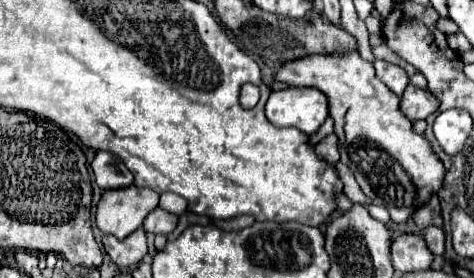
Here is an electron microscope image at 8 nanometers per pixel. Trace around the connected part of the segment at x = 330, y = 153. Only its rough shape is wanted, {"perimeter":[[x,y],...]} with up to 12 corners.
{"perimeter":[[335,134],[317,144],[317,154],[331,162],[339,160]]}

